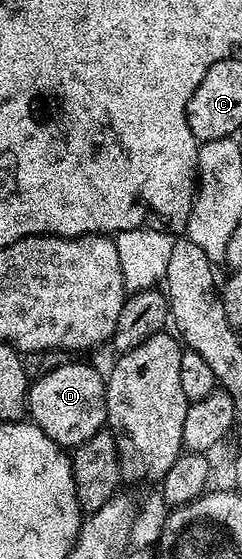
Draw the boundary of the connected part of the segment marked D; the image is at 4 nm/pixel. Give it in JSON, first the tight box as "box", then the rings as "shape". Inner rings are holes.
{"box":[27,359,106,447],"shape":[[[74,359],[71,365],[59,363],[54,370],[35,376],[27,395],[28,417],[33,424],[48,435],[48,439],[63,447],[77,447],[92,439],[92,435],[103,432],[106,420],[106,377],[98,374],[90,365],[81,365]]]}

